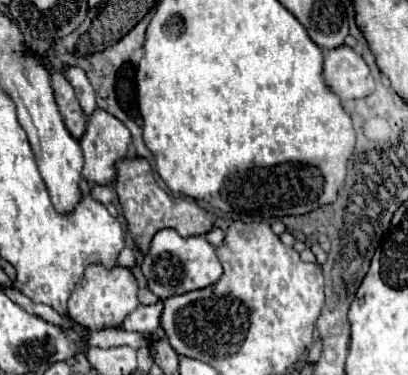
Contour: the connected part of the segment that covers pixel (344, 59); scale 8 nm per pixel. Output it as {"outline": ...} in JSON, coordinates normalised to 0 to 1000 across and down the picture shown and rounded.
{"outline":[[[850,120],[797,131],[792,141],[797,141],[797,184],[792,184],[797,221],[836,259],[836,269],[885,264],[914,248],[919,216],[885,147],[875,147]]]}

